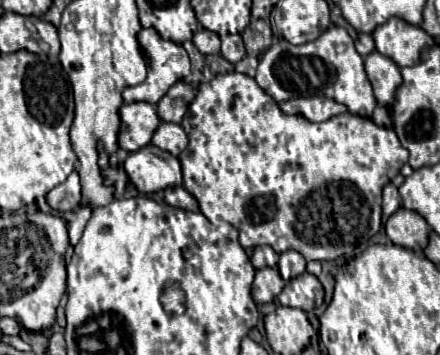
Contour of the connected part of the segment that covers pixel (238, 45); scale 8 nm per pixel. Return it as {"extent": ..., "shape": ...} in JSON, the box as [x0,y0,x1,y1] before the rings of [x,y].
{"extent":[220,34,245,62],"shape":[[[228,34],[226,36],[220,36],[221,38],[221,54],[229,60],[229,62],[239,62],[243,56],[245,56],[245,46],[243,46],[243,40],[241,35]]]}

